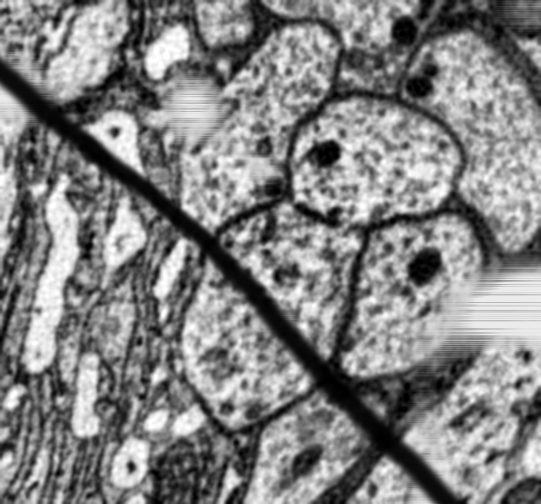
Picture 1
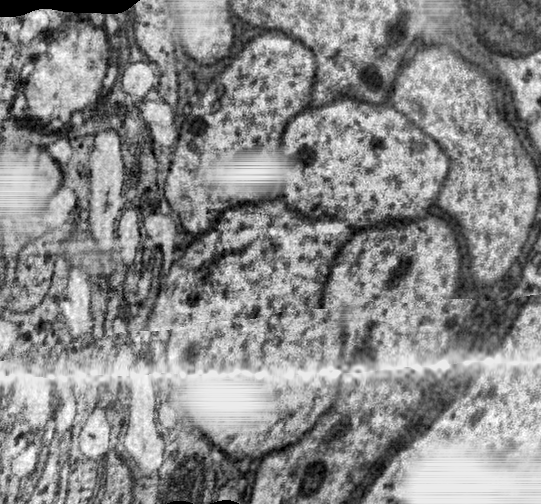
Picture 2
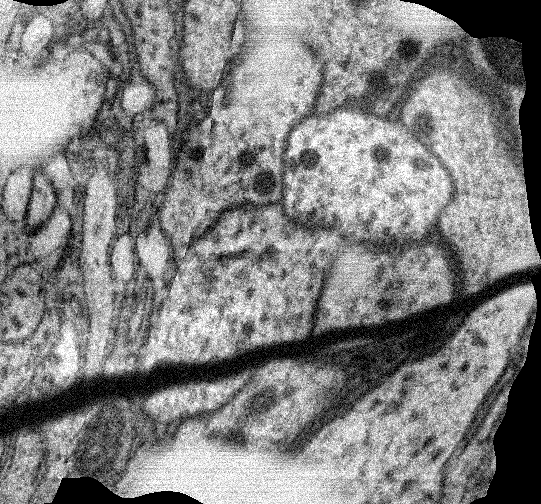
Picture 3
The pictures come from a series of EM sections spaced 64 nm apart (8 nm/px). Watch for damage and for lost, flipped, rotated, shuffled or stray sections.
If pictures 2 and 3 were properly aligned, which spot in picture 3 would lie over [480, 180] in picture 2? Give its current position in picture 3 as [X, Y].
[484, 208]

